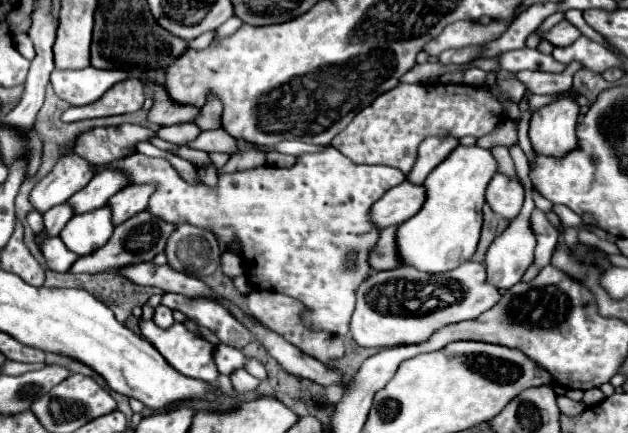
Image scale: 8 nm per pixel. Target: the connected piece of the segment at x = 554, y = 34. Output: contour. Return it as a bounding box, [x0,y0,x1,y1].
[545,20,581,46]

